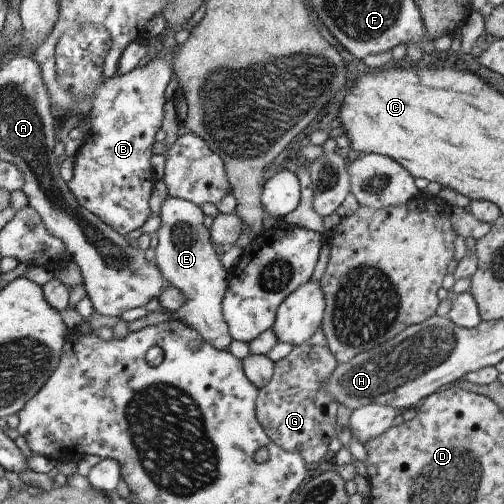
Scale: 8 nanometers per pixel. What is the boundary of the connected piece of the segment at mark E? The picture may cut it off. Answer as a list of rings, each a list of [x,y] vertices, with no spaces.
[[[179,197],[161,202],[159,228],[155,231],[157,247],[154,264],[164,282],[176,288],[183,296],[183,304],[173,314],[184,326],[195,329],[207,343],[216,349],[227,349],[231,342],[225,325],[221,304],[227,289],[226,271],[219,262],[218,251],[208,238],[203,226],[203,214],[197,205]]]

